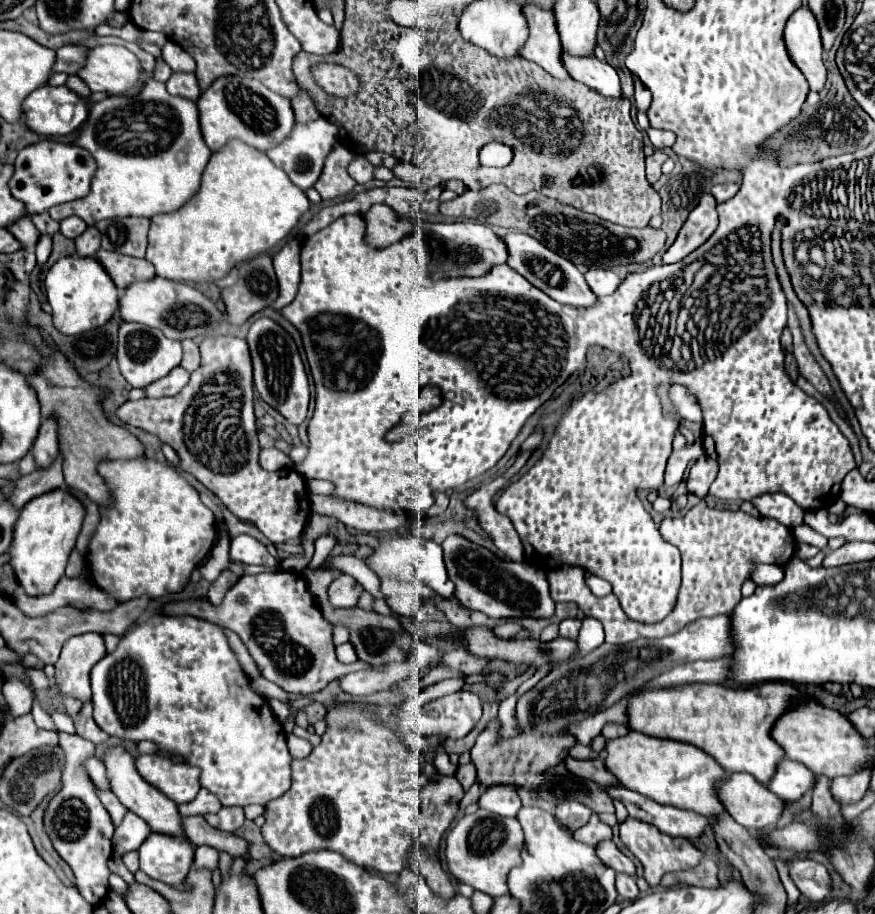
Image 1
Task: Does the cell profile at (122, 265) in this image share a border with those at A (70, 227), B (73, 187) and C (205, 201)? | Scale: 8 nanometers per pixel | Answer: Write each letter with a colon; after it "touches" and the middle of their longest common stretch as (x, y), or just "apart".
A: apart
B: apart
C: touches (152, 264)

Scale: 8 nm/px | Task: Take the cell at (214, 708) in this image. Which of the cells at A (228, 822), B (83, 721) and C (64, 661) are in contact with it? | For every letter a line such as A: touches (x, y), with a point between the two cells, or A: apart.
A: touches (232, 806)
B: touches (95, 720)
C: touches (90, 679)

